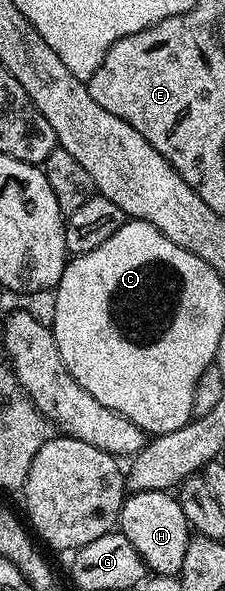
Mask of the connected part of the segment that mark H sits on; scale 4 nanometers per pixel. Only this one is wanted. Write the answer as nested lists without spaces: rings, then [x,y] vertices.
[[[164,490],[127,493],[122,500],[118,526],[120,533],[132,544],[132,548],[136,548],[151,575],[181,575],[192,531],[184,516],[184,508],[173,493]]]

